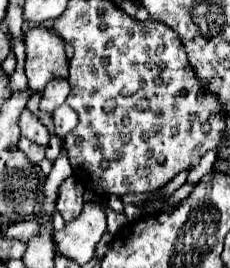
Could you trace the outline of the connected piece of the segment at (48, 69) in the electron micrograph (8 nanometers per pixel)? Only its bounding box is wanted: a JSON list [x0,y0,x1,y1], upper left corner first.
[24,26,68,92]

